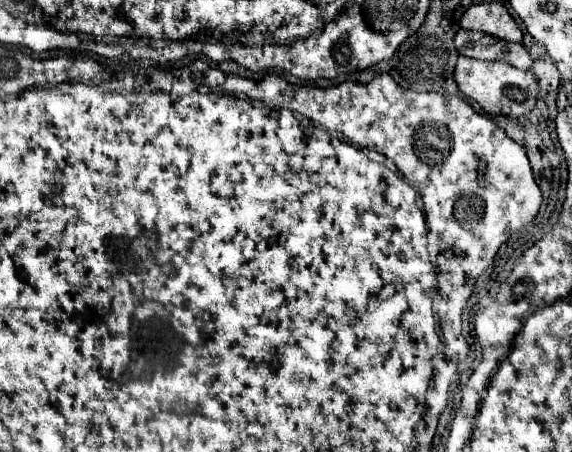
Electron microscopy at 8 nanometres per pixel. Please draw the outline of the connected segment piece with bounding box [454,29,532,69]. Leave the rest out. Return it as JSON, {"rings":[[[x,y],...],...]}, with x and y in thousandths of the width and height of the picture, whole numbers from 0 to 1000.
{"rings":[[[804,64],[794,77],[794,100],[804,122],[843,135],[881,135],[906,153],[927,153],[930,131],[913,95],[892,95],[850,73]]]}

